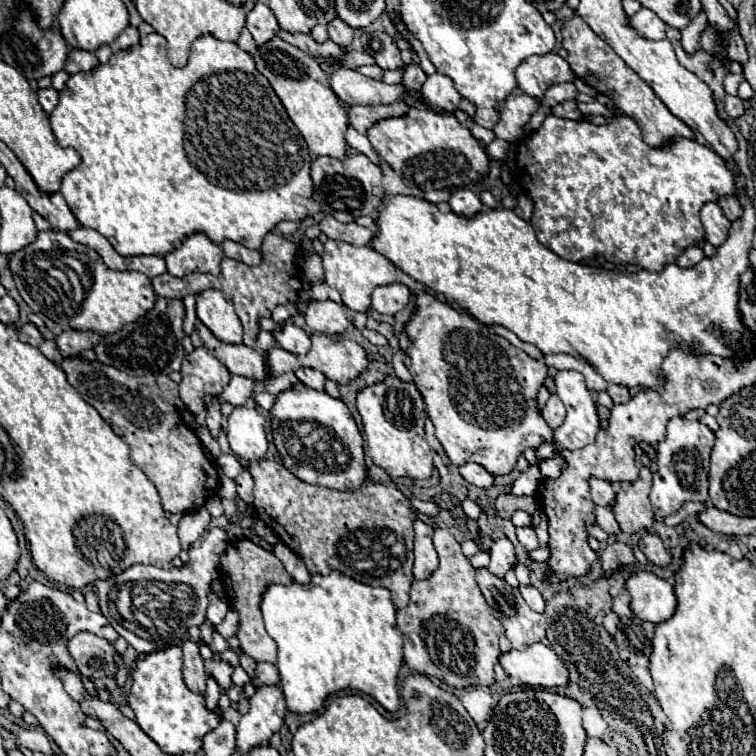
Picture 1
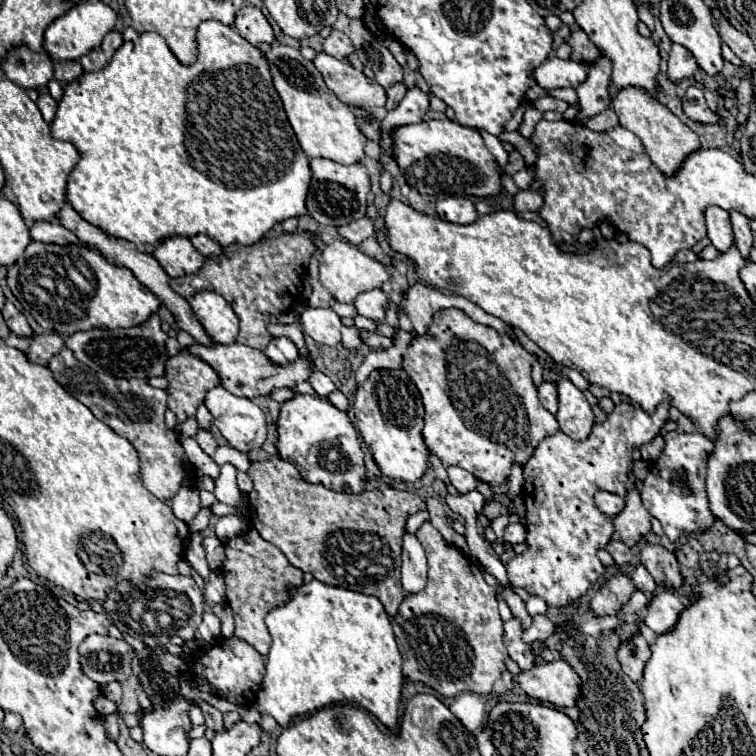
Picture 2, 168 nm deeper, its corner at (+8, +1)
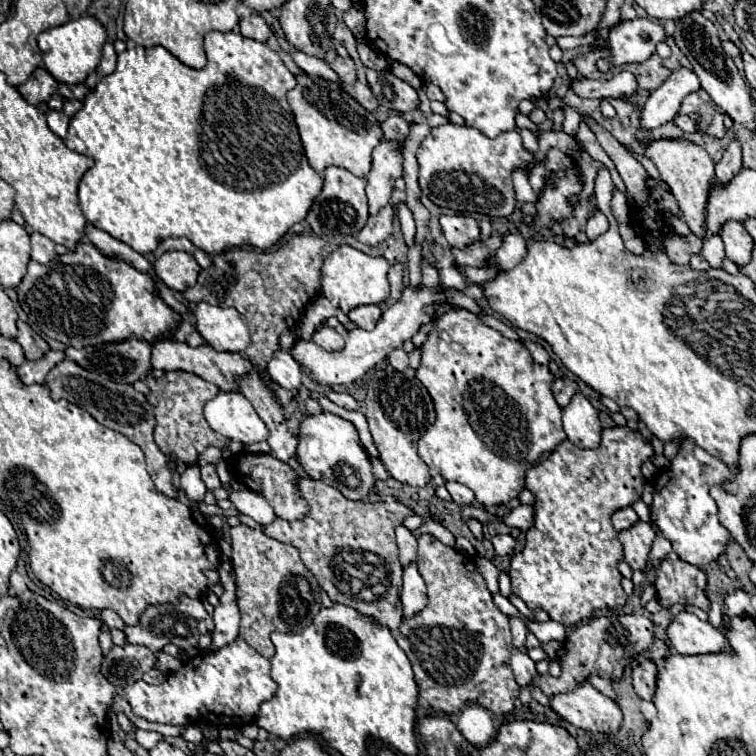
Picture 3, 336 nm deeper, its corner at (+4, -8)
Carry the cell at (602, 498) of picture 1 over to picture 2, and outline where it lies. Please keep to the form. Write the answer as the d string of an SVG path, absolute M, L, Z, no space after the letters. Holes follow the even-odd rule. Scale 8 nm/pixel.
M597 491L595 493L595 505L601 513L605 513L609 517L615 517L623 509L625 499L615 495L615 493L609 493L609 491Z

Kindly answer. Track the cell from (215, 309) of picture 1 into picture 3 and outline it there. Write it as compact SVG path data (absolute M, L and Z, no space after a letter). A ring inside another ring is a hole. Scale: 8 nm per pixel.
M199 302L193 306L197 332L209 346L223 352L245 352L251 342L247 320L233 308L209 306Z

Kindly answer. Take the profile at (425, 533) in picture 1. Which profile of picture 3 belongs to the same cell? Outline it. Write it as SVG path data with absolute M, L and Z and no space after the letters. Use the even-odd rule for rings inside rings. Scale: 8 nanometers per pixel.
M411 562L403 570L403 588L401 588L401 602L403 602L403 616L415 616L427 606L427 592L425 582L417 570L417 564Z

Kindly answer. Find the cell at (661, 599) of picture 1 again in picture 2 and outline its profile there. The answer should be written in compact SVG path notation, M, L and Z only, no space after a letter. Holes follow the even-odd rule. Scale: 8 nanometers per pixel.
M665 589L657 591L657 595L647 605L647 615L643 621L655 633L667 633L669 629L673 629L683 607L685 605L681 603L681 599L675 593L665 591Z

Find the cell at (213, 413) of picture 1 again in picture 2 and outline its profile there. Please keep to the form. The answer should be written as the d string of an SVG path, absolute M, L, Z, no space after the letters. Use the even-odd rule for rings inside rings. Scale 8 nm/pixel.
M199 429L199 431L197 431L197 435L195 435L195 439L197 439L199 447L201 447L207 455L213 455L213 453L215 453L215 449L219 447L219 445L217 445L217 441L213 439L213 435L211 435L211 431L209 431L209 429Z

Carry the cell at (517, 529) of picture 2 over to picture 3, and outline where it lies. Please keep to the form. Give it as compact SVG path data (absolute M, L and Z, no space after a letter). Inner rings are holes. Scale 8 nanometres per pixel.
M507 534L507 536L495 536L495 538L491 538L491 542L493 542L493 546L495 546L497 556L507 556L507 554L511 554L513 548L515 548L515 540L513 540L509 534Z

